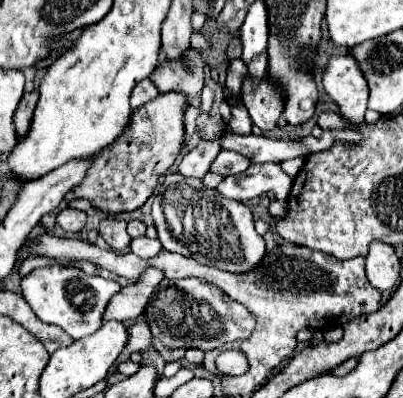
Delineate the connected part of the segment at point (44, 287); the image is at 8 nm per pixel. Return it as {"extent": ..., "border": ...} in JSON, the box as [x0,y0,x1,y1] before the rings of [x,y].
{"extent":[21,267,121,341],"border":[[[41,267],[33,269],[21,281],[21,295],[33,309],[33,313],[51,325],[59,325],[75,341],[95,333],[103,325],[103,311],[111,297],[121,289],[117,281],[107,281],[97,275],[87,275],[81,269],[73,267]]]}

